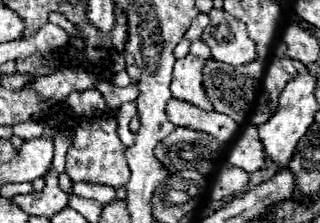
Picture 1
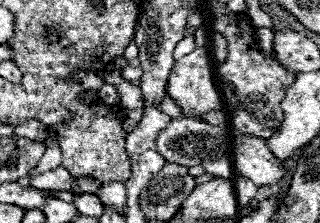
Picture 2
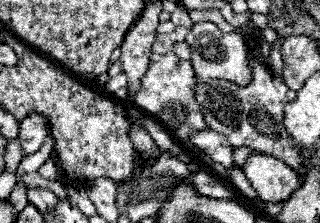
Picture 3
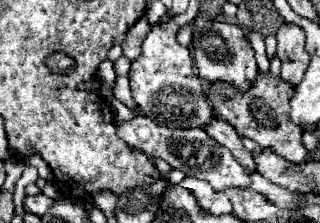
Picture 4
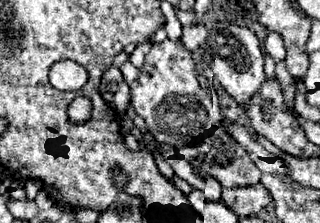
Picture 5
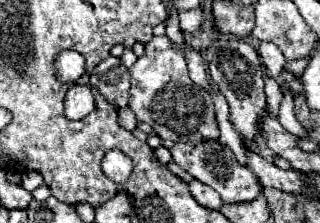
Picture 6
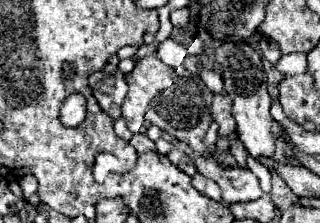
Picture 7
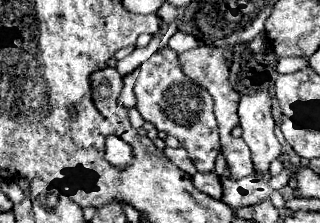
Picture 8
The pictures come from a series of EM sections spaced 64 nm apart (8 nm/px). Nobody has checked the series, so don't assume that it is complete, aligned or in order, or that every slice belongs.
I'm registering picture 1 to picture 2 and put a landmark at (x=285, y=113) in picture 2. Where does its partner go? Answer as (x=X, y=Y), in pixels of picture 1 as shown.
(x=280, y=107)

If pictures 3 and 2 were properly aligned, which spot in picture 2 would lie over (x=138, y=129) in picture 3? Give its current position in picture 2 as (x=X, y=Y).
(x=141, y=139)

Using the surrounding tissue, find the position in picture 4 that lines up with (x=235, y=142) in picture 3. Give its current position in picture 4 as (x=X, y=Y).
(x=237, y=128)

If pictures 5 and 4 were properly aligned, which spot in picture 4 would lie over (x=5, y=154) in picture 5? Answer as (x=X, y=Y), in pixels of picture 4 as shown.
(x=12, y=146)

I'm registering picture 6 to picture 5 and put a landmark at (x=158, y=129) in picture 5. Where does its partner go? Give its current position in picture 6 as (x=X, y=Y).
(x=158, y=119)

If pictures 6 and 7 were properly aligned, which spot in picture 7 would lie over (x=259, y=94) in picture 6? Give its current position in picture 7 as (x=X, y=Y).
(x=263, y=87)

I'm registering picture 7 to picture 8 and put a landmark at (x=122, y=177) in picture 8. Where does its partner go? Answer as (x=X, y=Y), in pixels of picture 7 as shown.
(x=118, y=178)

